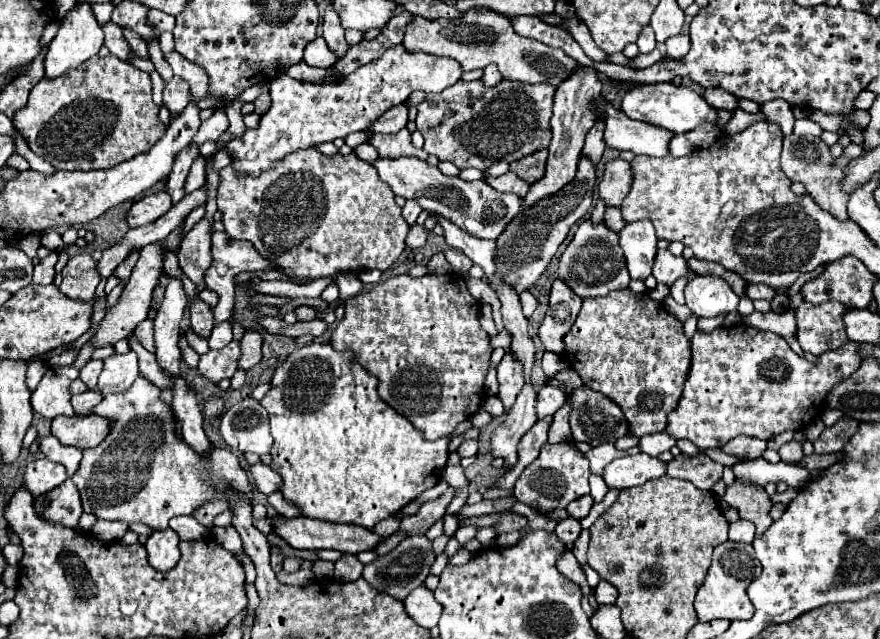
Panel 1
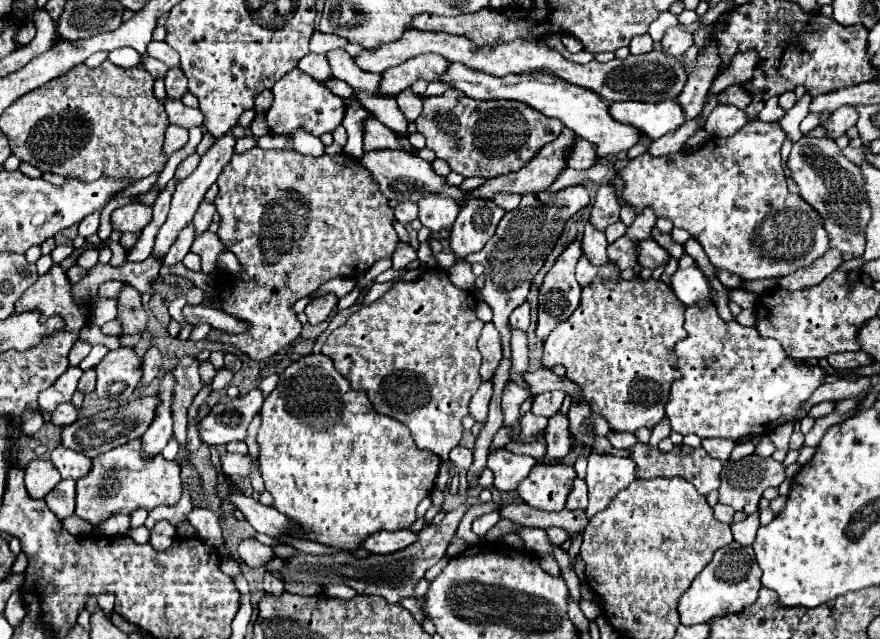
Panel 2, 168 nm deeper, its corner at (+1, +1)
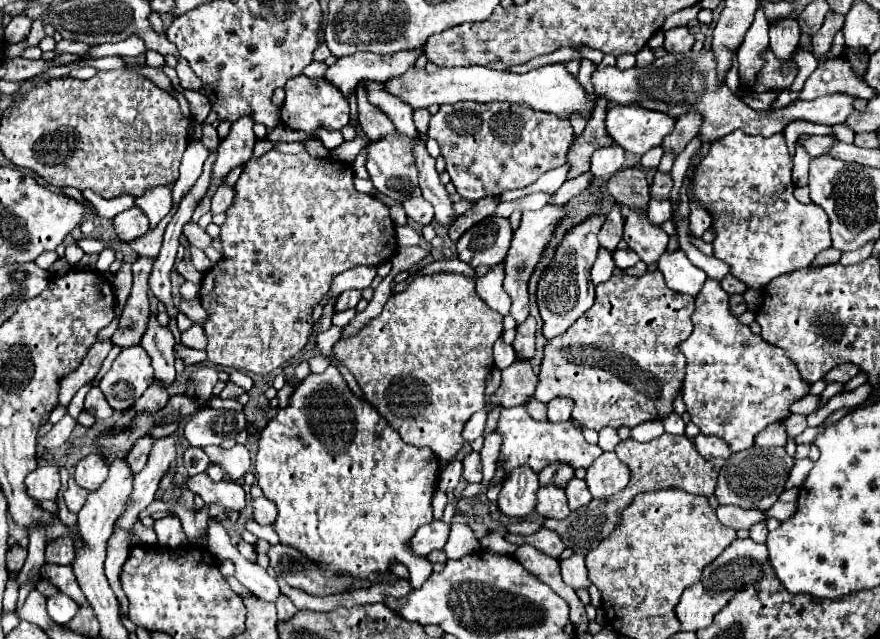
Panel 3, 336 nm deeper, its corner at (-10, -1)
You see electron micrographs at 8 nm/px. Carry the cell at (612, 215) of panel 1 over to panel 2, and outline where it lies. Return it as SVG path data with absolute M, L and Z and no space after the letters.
M618 220L616 223L608 226L604 231L607 241L609 244L613 243L615 240L623 236L626 232L627 227Z

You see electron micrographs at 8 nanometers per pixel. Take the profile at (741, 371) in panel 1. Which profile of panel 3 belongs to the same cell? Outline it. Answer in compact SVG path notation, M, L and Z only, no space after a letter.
M708 278L704 282L696 296L692 322L694 332L680 344L686 356L686 376L682 384L686 410L700 432L722 438L732 452L746 450L754 444L760 430L790 416L790 404L804 398L810 384L800 382L800 374L796 366L788 362L784 350L764 342L730 314L728 294L724 294L718 280Z

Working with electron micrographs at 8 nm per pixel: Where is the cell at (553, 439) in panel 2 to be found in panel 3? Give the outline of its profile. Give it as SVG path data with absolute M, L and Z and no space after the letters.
M552 464L552 466L546 466L538 480L540 480L540 486L558 486L558 488L564 488L568 484L568 480L574 476L574 470L570 466L564 466L564 464Z

